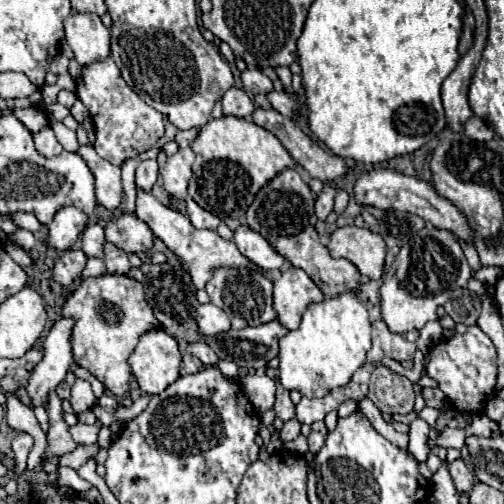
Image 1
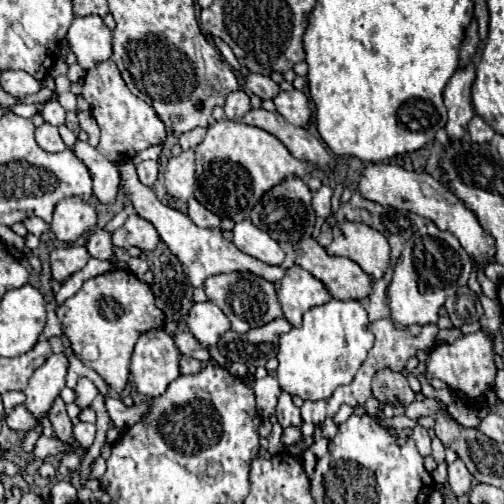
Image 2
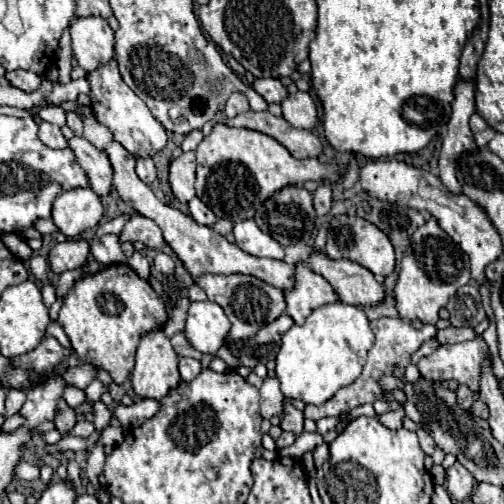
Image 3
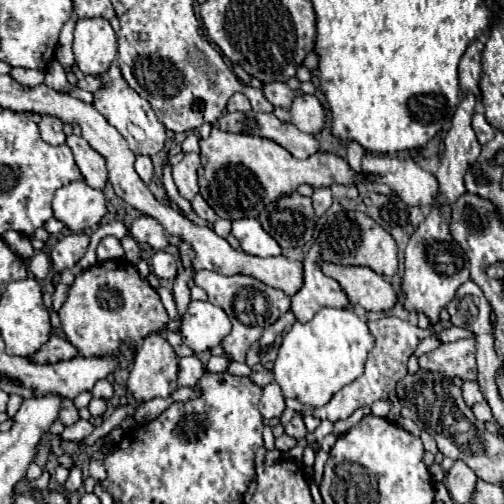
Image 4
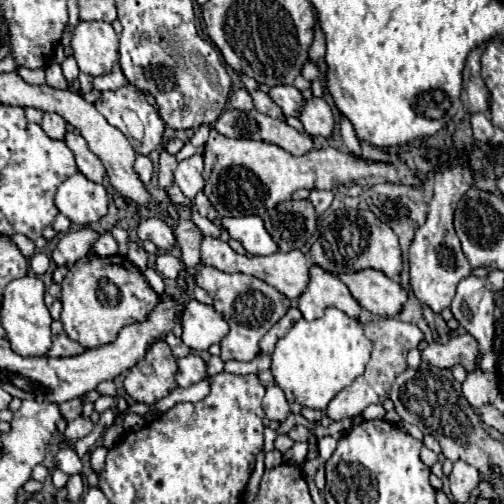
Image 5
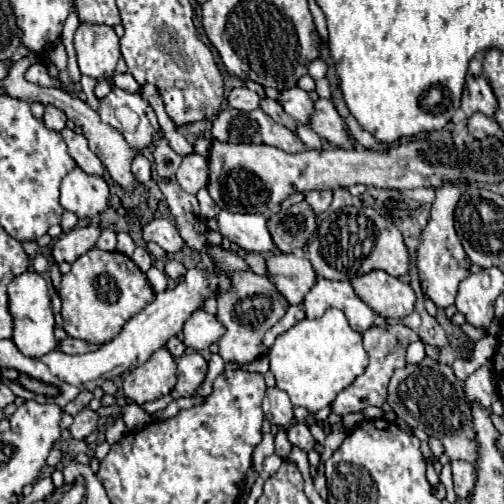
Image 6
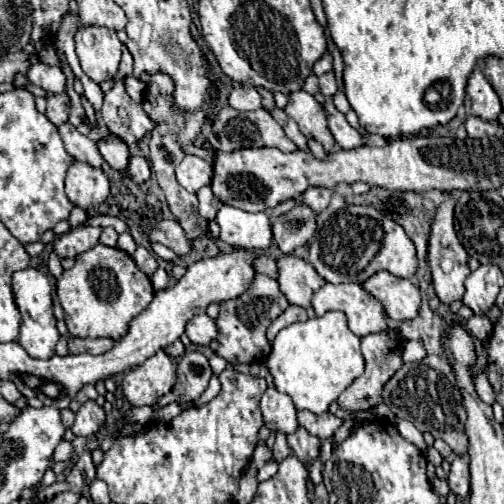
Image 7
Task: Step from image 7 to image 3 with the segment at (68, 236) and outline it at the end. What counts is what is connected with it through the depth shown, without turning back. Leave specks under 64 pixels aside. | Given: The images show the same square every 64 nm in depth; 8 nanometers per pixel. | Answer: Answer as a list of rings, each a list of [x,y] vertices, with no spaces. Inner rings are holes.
[[[80,238],[80,240],[64,240],[60,244],[56,244],[50,250],[50,268],[54,274],[60,274],[64,270],[72,270],[72,268],[80,268],[86,258],[90,256],[90,246],[88,240]]]

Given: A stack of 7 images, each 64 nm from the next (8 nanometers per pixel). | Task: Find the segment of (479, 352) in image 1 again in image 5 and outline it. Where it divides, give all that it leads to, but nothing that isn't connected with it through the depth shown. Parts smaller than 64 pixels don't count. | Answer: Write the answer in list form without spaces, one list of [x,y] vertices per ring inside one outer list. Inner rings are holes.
[[[470,334],[454,336],[450,342],[440,344],[432,342],[422,350],[422,360],[428,360],[432,366],[438,368],[452,368],[454,364],[464,364],[468,372],[472,372],[474,360],[478,354],[478,344]]]

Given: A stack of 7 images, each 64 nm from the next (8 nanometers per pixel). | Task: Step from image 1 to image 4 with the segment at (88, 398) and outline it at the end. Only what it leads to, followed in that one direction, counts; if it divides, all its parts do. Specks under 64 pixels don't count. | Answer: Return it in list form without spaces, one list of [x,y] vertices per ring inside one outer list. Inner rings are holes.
[[[98,380],[92,394],[94,394],[94,398],[112,398],[114,388],[112,388],[112,384],[108,380]]]

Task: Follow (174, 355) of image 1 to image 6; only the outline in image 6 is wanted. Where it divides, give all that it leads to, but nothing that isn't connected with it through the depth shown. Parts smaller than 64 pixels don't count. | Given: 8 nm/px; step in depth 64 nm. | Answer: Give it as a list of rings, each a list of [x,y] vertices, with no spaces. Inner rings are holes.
[[[166,348],[156,350],[142,366],[124,376],[122,390],[134,404],[146,404],[168,394],[176,384],[176,362]]]

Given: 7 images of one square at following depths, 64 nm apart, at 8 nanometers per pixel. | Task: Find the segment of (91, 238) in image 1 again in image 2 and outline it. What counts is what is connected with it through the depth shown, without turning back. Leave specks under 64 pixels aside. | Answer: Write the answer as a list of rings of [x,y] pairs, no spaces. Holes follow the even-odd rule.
[[[98,228],[90,234],[90,240],[86,244],[90,256],[100,258],[100,260],[108,260],[112,264],[116,264],[116,256],[114,256],[114,244],[112,244],[112,234]]]

